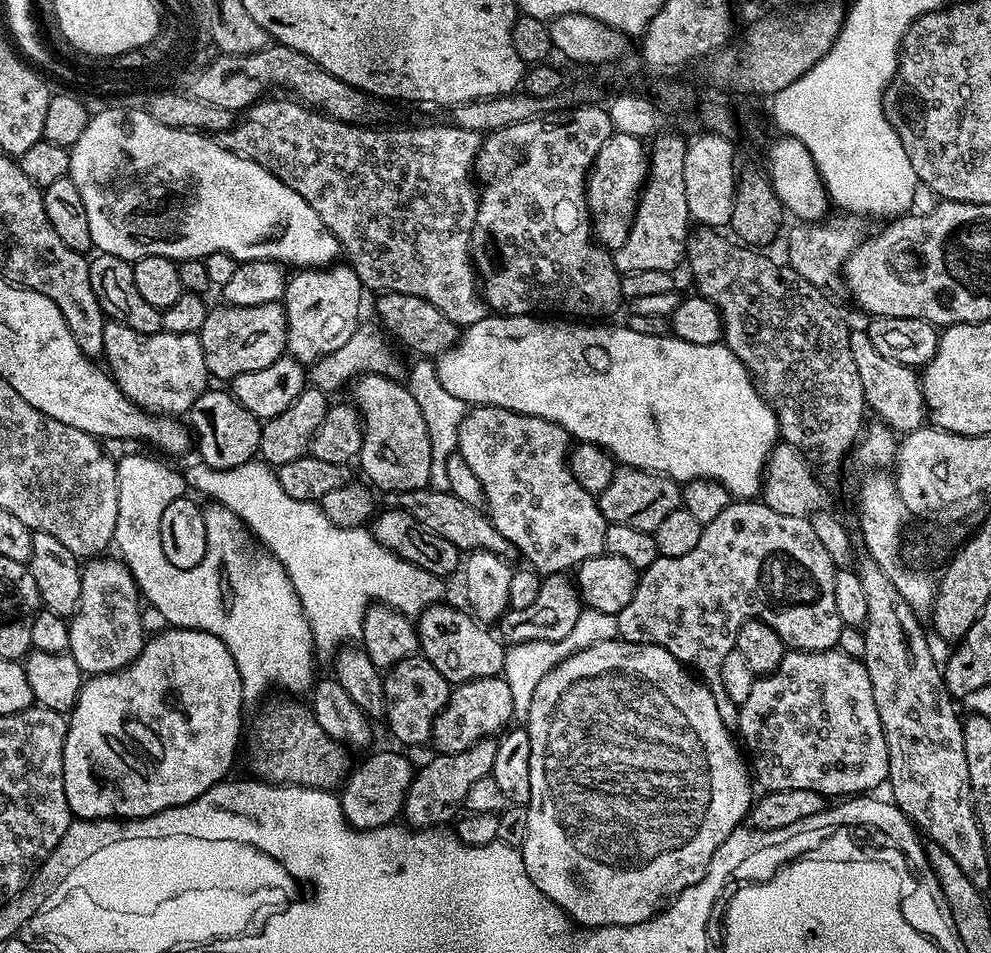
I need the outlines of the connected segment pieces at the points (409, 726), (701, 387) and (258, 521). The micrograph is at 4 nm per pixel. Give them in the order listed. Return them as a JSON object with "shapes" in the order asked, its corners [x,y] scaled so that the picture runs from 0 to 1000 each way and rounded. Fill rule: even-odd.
{"shapes":[[[[421,686],[402,695],[386,706],[390,724],[390,761],[408,781],[432,781],[436,774],[436,763],[440,751],[452,736],[454,719],[433,693]]],[[[493,329],[482,338],[471,341],[463,349],[460,362],[450,367],[439,379],[442,399],[459,418],[468,420],[472,426],[491,426],[519,430],[528,437],[551,439],[573,453],[578,463],[590,466],[602,466],[609,470],[627,488],[635,491],[647,491],[653,495],[664,495],[683,506],[695,504],[723,504],[743,523],[763,523],[769,516],[769,501],[775,478],[785,464],[783,435],[774,420],[767,414],[763,400],[753,388],[753,384],[742,371],[728,359],[716,363],[700,363],[700,359],[688,359],[683,353],[657,353],[644,350],[632,342],[613,344],[609,338],[574,338],[569,334],[542,334],[536,332],[511,332]]],[[[261,481],[249,483],[244,485],[244,489],[235,491],[217,491],[205,485],[197,486],[185,492],[187,509],[193,515],[195,512],[196,515],[210,520],[206,523],[213,528],[228,531],[228,535],[235,537],[255,563],[273,579],[275,586],[289,598],[305,632],[307,646],[315,662],[315,678],[320,694],[334,694],[345,678],[363,672],[365,653],[373,634],[392,634],[413,648],[420,648],[434,635],[445,633],[449,629],[449,610],[445,605],[426,598],[426,594],[418,594],[418,590],[410,590],[402,581],[385,573],[376,565],[370,553],[346,554],[329,544],[320,526],[293,522],[286,514],[280,492],[275,488],[268,487]]]]}

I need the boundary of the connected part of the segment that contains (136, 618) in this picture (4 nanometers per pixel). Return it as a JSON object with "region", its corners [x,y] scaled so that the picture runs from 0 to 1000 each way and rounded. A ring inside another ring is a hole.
{"region":[[[93,586],[84,593],[81,610],[83,619],[77,642],[69,651],[71,678],[69,687],[79,695],[82,706],[102,709],[127,700],[145,680],[147,664],[141,641],[143,626],[137,608],[120,586]]]}

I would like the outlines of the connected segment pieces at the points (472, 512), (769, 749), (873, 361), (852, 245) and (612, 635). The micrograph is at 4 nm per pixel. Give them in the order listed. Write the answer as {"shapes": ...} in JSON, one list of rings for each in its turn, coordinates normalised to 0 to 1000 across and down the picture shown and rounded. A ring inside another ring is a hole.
{"shapes":[[[[430,511],[422,514],[391,516],[386,523],[385,527],[388,532],[403,533],[414,539],[420,547],[426,549],[426,552],[430,552],[444,565],[449,565],[465,579],[488,578],[502,580],[510,586],[520,582],[518,571],[503,559],[502,554],[492,545],[491,538],[487,534],[470,529],[454,515],[440,515],[436,511]]],[[[845,679],[835,680],[828,684],[792,683],[785,703],[781,703],[776,709],[766,710],[761,716],[753,737],[747,740],[747,763],[745,768],[746,771],[751,771],[752,782],[750,781],[750,784],[753,786],[753,793],[757,799],[762,822],[766,826],[768,823],[768,828],[771,831],[821,829],[832,837],[859,837],[865,833],[883,832],[885,830],[883,827],[888,822],[891,824],[896,817],[896,784],[890,766],[890,758],[886,753],[886,741],[882,741],[882,724],[878,720],[878,707],[874,703],[871,692],[859,689],[858,686],[849,684]]],[[[875,347],[860,348],[858,368],[862,371],[862,381],[866,383],[866,397],[870,397],[872,423],[885,432],[887,440],[895,445],[901,453],[911,455],[933,448],[936,441],[936,423],[932,420],[930,395],[923,385],[890,376],[878,359]]],[[[844,225],[830,233],[807,233],[803,240],[795,248],[794,276],[813,296],[817,296],[822,302],[839,303],[839,298],[849,293],[852,284],[852,276],[858,271],[858,267],[873,251],[873,232],[863,225]]],[[[590,637],[583,644],[583,653],[579,653],[579,661],[571,665],[571,669],[566,672],[540,672],[539,674],[527,674],[516,677],[509,685],[509,704],[507,706],[509,715],[515,720],[515,729],[519,731],[519,752],[522,757],[532,757],[535,749],[535,737],[539,737],[539,724],[543,721],[543,716],[563,699],[575,686],[583,682],[591,682],[591,678],[599,678],[603,674],[621,672],[625,668],[624,653],[622,647],[616,644],[607,644],[607,640],[599,640]]]]}

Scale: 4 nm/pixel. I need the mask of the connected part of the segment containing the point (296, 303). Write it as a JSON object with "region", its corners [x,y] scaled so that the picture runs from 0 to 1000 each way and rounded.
{"region":[[[347,275],[331,280],[305,281],[290,291],[285,314],[291,338],[290,373],[314,384],[326,374],[337,371],[364,343],[363,306],[361,288]]]}

